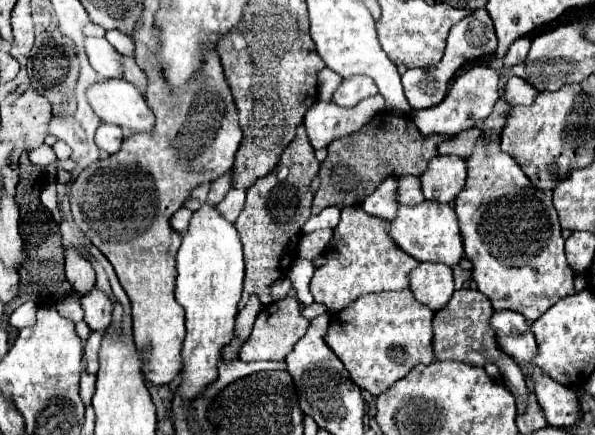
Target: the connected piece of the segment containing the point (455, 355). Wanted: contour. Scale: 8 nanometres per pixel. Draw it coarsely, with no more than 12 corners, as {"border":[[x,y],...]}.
{"border":[[478,289],[454,291],[436,311],[434,355],[498,365],[526,411],[526,379],[500,353],[492,303]]}

